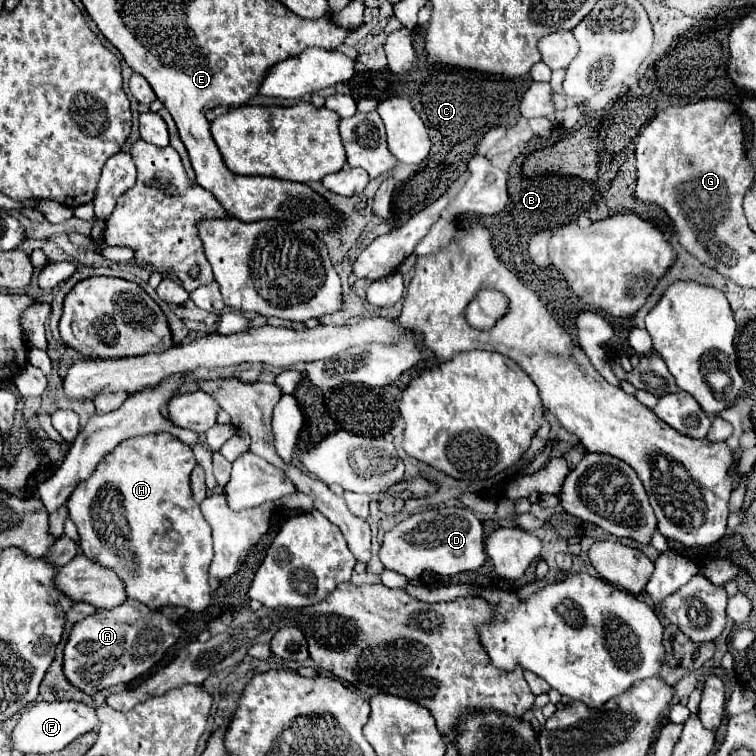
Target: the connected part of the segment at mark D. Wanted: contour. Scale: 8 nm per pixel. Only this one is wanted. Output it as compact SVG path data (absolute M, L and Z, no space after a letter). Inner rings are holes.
M432 508L412 514L388 530L382 538L380 560L386 570L398 572L410 580L422 572L454 576L478 570L484 564L484 530L480 520L466 508Z

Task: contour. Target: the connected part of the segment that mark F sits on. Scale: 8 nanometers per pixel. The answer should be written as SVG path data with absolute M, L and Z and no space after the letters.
M38 702L24 710L18 724L10 734L10 748L22 754L50 754L66 748L78 736L96 730L98 718L96 710L80 702Z

